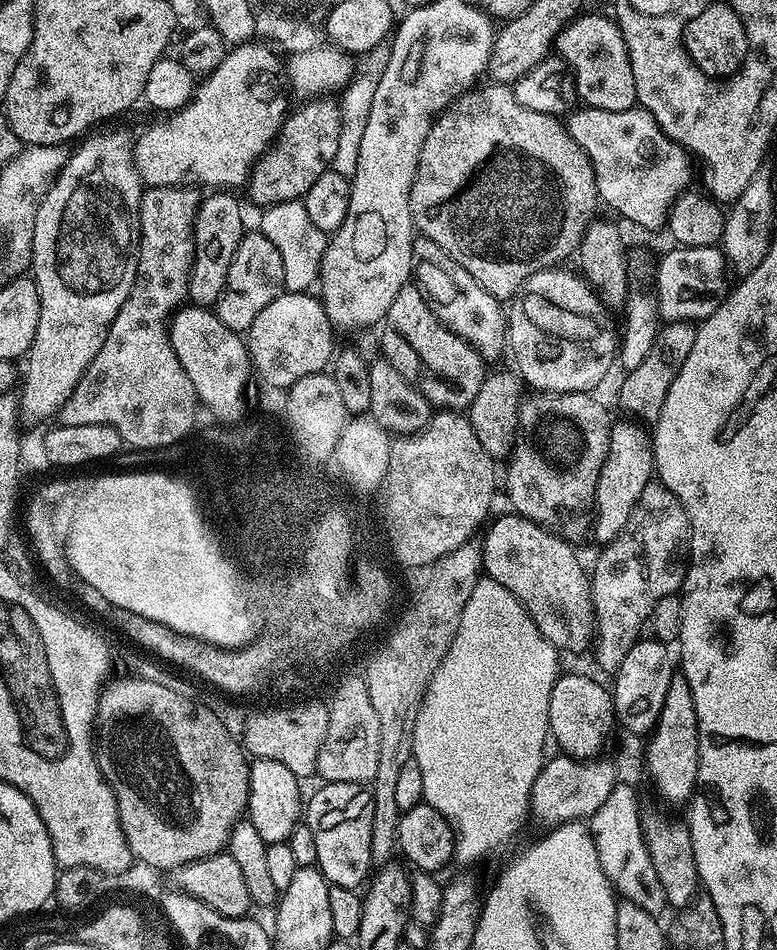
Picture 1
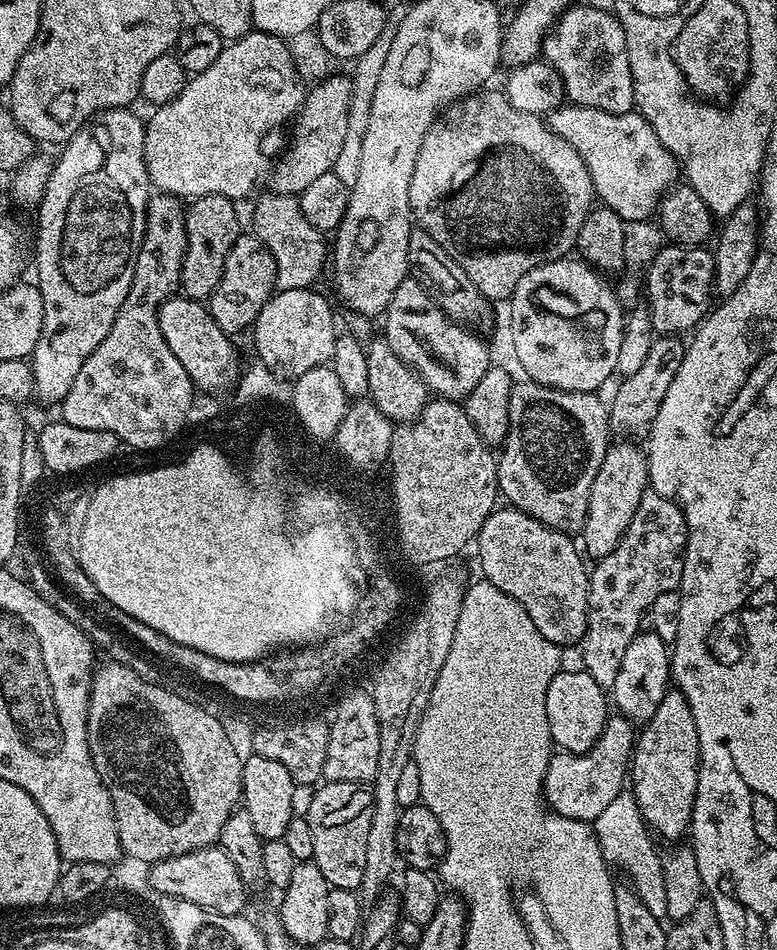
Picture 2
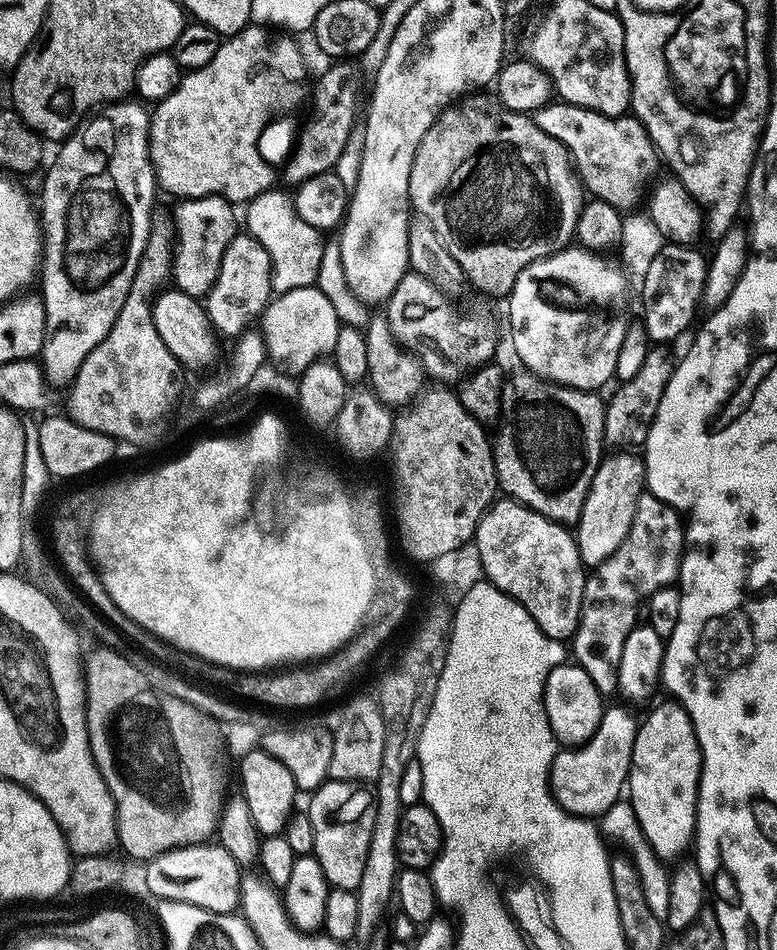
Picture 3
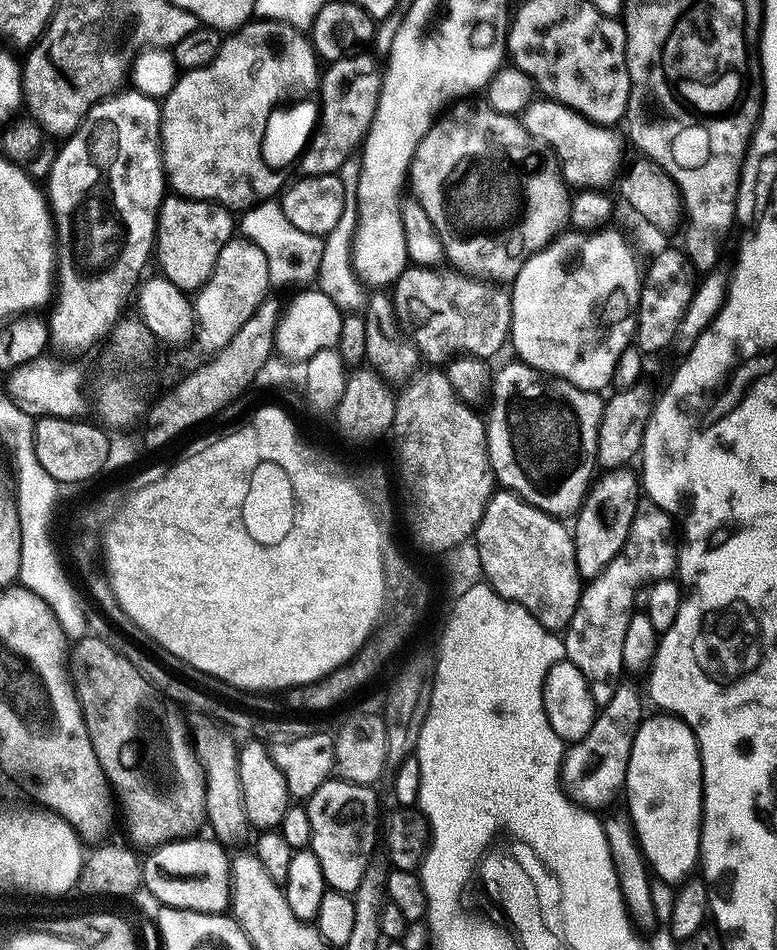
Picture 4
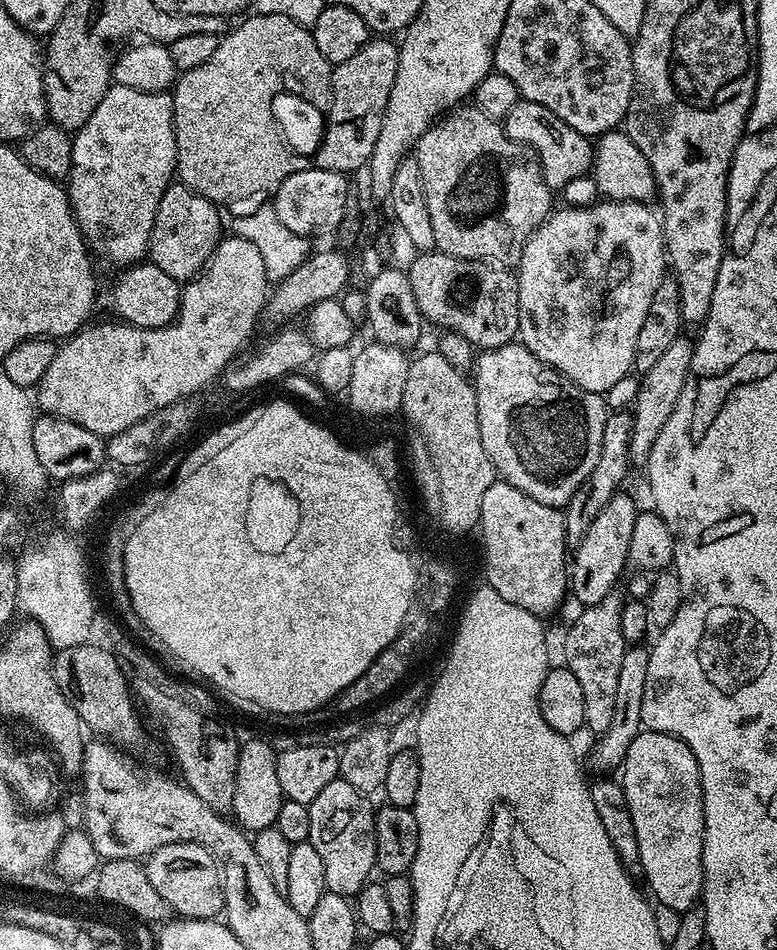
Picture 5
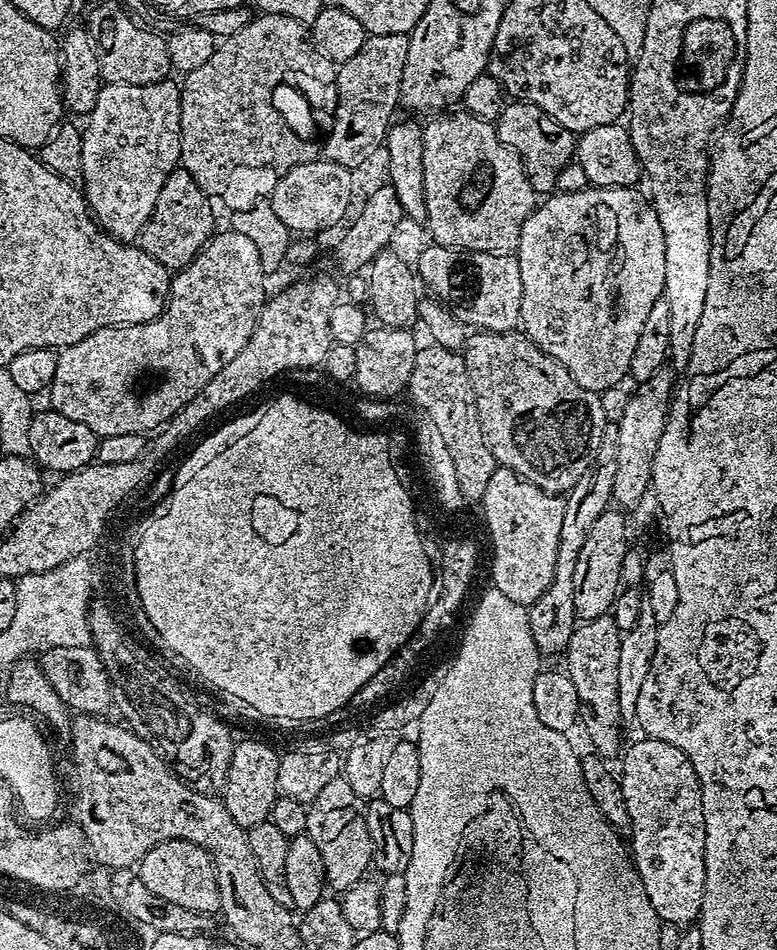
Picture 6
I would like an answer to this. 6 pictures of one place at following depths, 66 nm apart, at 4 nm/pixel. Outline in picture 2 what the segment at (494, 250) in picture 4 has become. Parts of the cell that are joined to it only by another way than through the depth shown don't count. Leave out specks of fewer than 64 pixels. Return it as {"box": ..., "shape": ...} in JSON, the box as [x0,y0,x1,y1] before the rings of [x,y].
{"box":[408,90,594,302],"shape":[[[477,90],[471,96],[465,96],[456,103],[447,105],[444,111],[437,116],[428,133],[422,138],[422,146],[418,150],[418,158],[414,162],[414,174],[410,178],[408,201],[412,207],[415,223],[427,230],[438,242],[438,246],[442,246],[442,250],[446,250],[446,254],[450,254],[450,258],[454,258],[454,262],[458,262],[458,266],[462,266],[462,270],[466,270],[470,282],[474,282],[474,286],[478,286],[478,290],[485,298],[490,302],[497,302],[496,300],[507,301],[518,286],[518,282],[522,282],[522,278],[526,274],[530,274],[530,270],[543,264],[549,264],[551,260],[565,259],[575,249],[578,230],[582,230],[582,222],[586,222],[588,213],[594,207],[594,193],[592,179],[578,150],[574,150],[574,146],[570,146],[570,142],[566,142],[566,138],[562,138],[555,130],[548,127],[541,117],[530,114],[526,110],[514,110],[514,106],[510,106],[503,91],[488,91]]]}

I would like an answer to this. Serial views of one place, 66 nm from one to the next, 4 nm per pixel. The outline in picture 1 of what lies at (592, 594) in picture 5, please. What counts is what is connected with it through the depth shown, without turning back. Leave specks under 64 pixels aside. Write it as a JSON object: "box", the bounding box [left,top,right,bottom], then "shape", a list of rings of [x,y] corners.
{"box":[594,422,654,542],"shape":[[[628,422],[632,424],[616,424],[613,423],[610,428],[608,437],[608,457],[604,459],[602,470],[598,474],[598,482],[596,483],[596,507],[594,509],[594,536],[600,539],[600,542],[613,540],[620,531],[626,526],[626,522],[630,518],[630,514],[634,510],[634,506],[638,502],[638,498],[642,494],[642,490],[646,490],[646,486],[653,483],[654,480],[654,440],[651,435],[648,436],[643,432],[641,425],[636,422]]]}

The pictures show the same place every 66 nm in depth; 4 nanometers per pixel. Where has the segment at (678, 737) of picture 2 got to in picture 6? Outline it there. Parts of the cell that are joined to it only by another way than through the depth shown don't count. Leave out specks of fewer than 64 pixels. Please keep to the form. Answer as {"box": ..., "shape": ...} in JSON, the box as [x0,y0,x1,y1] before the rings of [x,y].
{"box":[618,738,706,926],"shape":[[[639,738],[623,753],[624,765],[618,768],[622,798],[626,798],[626,810],[630,814],[632,831],[630,833],[630,855],[646,886],[646,898],[658,914],[661,922],[679,926],[692,926],[699,921],[702,898],[706,890],[706,822],[702,814],[702,790],[690,758],[670,746],[670,742]]]}

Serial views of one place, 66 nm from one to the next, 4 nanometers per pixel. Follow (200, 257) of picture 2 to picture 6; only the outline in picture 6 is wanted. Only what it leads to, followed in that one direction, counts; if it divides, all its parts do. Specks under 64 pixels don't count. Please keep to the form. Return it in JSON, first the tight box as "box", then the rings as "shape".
{"box":[138,166,216,270],"shape":[[[177,166],[166,178],[162,186],[162,194],[158,194],[158,202],[146,222],[146,226],[138,237],[139,247],[143,248],[150,258],[162,262],[169,270],[185,268],[189,262],[206,247],[214,235],[212,227],[216,224],[216,216],[212,213],[213,201],[190,178],[190,174],[182,166]]]}

